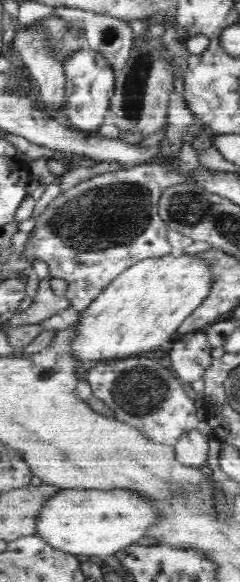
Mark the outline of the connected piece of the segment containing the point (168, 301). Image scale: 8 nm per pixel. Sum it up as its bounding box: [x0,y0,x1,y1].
[66,255,208,367]

